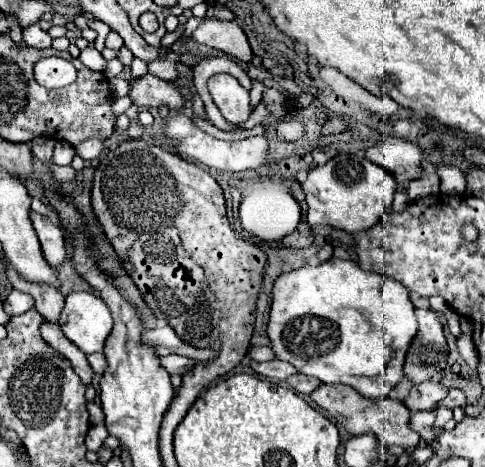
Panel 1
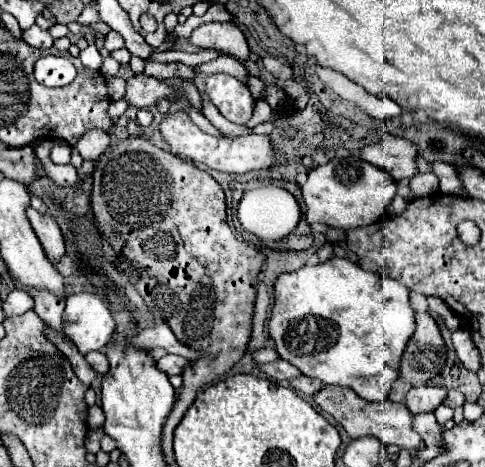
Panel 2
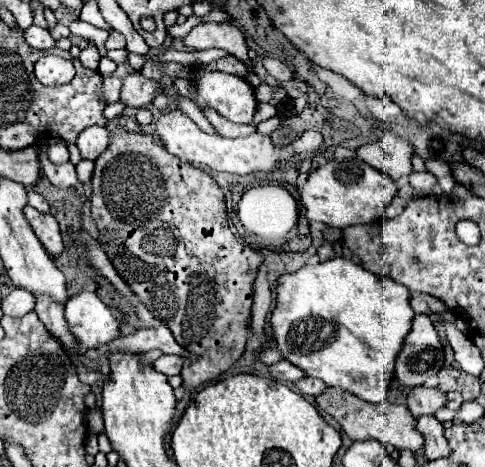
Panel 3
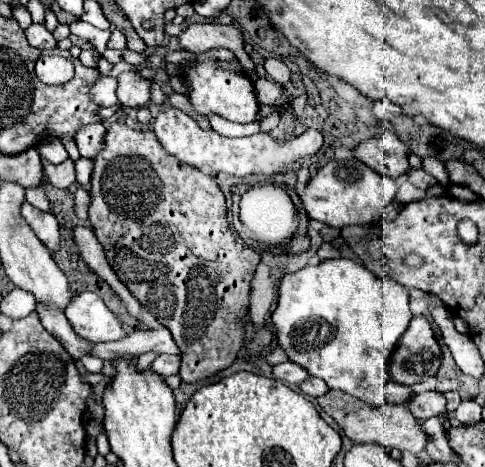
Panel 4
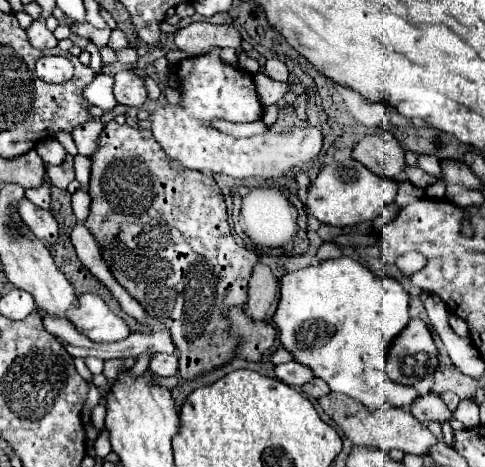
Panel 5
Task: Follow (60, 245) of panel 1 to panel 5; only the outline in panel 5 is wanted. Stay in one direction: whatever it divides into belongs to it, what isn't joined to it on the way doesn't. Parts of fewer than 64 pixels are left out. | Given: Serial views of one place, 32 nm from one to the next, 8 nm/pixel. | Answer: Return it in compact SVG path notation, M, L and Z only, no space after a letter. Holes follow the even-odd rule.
M24 198L18 206L18 214L20 218L28 224L28 228L50 248L58 242L58 222L52 216L52 212L40 210L38 206L34 206L28 198Z

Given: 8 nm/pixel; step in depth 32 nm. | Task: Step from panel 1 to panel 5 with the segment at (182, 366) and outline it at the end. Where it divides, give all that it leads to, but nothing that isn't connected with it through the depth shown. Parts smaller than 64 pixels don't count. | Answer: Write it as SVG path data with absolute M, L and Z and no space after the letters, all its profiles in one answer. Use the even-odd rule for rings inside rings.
M154 354L154 358L150 360L150 372L156 376L174 376L178 372L178 356Z

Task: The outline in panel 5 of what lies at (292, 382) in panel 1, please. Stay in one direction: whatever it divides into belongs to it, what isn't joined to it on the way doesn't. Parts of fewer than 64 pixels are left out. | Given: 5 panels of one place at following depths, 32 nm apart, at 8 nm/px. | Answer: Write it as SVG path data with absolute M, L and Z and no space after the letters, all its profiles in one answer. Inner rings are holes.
M320 378L304 384L302 390L304 390L304 394L308 394L308 396L312 396L312 398L322 398L322 396L326 396L326 394L330 392L328 384L324 384L324 380L320 380Z

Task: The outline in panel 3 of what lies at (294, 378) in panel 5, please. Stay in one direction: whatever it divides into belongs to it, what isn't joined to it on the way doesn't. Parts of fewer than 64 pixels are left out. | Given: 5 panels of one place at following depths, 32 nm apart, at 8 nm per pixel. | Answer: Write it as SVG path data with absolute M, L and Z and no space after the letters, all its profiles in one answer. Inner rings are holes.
M280 360L276 364L270 364L268 372L274 380L280 380L280 382L296 382L296 380L304 378L304 372L300 368L296 368L294 364L288 364L288 360Z

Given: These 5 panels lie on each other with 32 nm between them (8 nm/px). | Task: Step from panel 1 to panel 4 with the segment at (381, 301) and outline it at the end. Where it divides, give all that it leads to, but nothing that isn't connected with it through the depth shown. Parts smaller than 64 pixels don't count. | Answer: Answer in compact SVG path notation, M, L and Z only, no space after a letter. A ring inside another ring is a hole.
M348 258L324 260L316 266L306 266L294 274L282 276L278 306L272 312L276 340L286 352L288 360L308 370L310 376L322 378L328 388L342 390L370 406L380 406L386 402L382 388L390 380L390 358L398 348L410 320L412 312L408 306L408 290L396 280L380 278Z

